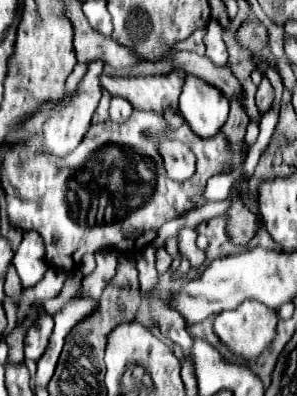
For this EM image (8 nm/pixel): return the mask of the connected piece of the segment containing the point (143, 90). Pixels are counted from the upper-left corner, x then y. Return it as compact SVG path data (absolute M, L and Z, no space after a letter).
M171 71L167 75L157 75L157 77L101 77L101 85L117 97L125 97L127 101L131 101L131 105L139 111L167 111L169 107L177 111L177 99L179 99L179 89L183 85L183 79Z

